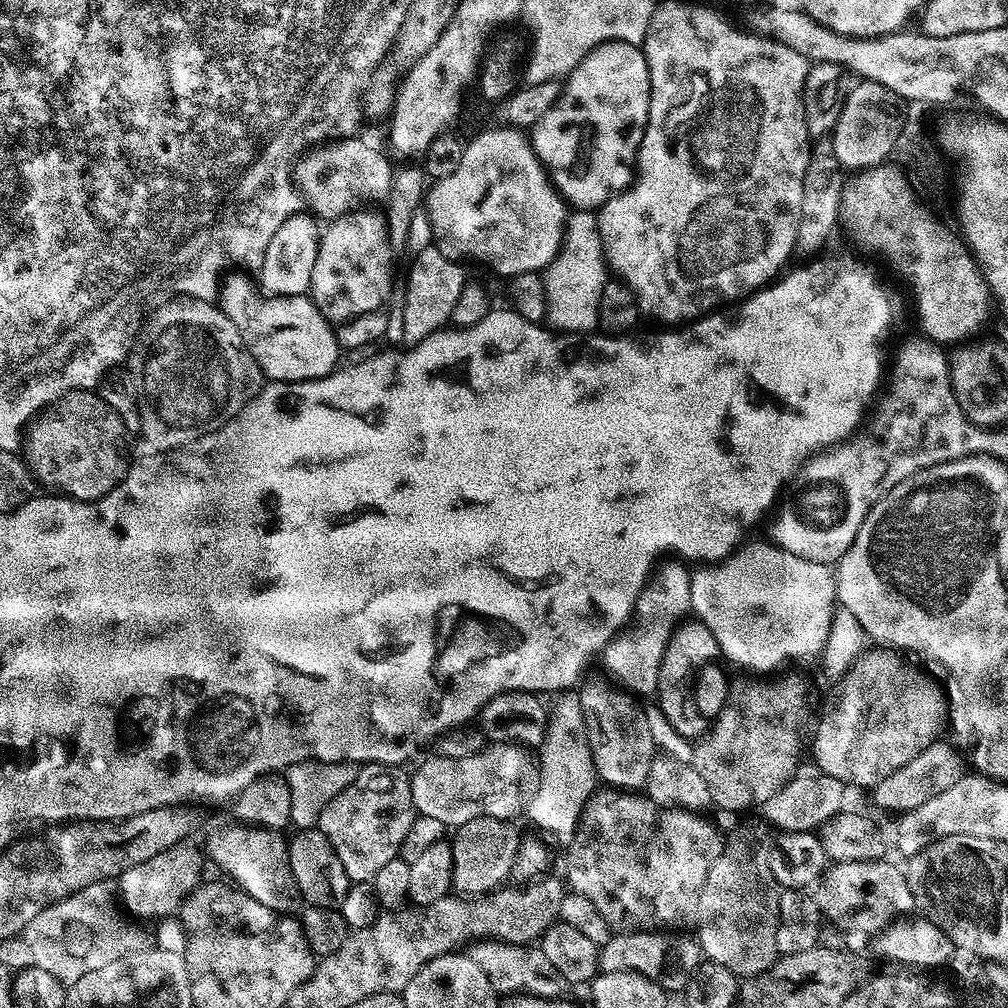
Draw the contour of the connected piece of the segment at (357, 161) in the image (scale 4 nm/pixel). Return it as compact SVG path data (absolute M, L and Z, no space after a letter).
M349 138L330 142L325 146L316 146L307 154L300 157L294 165L294 179L300 189L303 203L308 204L311 215L324 222L343 220L355 210L359 204L364 204L367 200L383 201L387 197L393 186L394 168L388 165L388 160L382 153L371 148L366 141L361 138Z

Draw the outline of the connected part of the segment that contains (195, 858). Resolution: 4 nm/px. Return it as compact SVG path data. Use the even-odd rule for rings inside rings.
M185 842L170 846L170 850L162 850L162 854L154 854L154 858L146 858L146 862L138 862L138 866L130 866L130 870L118 878L118 900L122 908L124 903L123 911L129 917L141 916L144 920L175 917L184 905L184 900L202 883L200 875L204 872L205 860L202 852L201 856L192 842Z

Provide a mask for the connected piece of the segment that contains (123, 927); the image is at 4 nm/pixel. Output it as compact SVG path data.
M104 882L87 884L64 900L46 906L24 927L22 935L34 953L35 967L47 970L65 986L70 986L78 982L82 974L99 970L106 962L114 962L114 958L122 958L132 949L143 948L149 943L146 933L127 924L129 921L114 903L113 889L111 892L108 887Z

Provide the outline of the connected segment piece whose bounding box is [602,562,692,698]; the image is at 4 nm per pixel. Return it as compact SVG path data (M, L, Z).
M681 563L663 564L644 585L640 597L636 599L634 626L624 629L614 637L602 653L604 668L608 671L607 679L616 688L631 694L633 697L655 697L658 686L658 670L662 670L662 654L666 654L666 646L670 646L670 638L677 628L685 623L692 603L690 602L689 569L684 569Z

